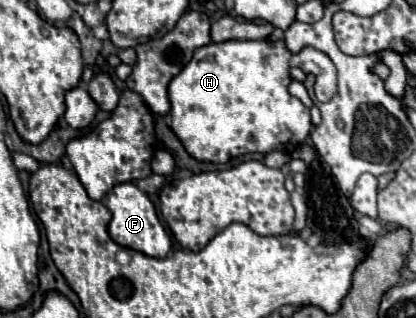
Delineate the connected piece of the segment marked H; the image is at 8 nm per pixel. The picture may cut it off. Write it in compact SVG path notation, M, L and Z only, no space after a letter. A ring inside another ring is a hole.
M282 39L278 41L226 41L226 43L210 43L206 47L198 47L194 51L190 63L170 81L168 95L172 103L170 119L172 131L178 135L186 151L198 161L210 163L228 163L246 153L292 153L304 139L308 137L312 123L310 123L310 109L300 103L300 99L288 93L290 85L290 67L300 67L304 73L316 75L316 91L318 99L328 101L332 99L337 89L337 72L334 63L330 63L328 55L314 47L304 47L298 53L290 53Z

